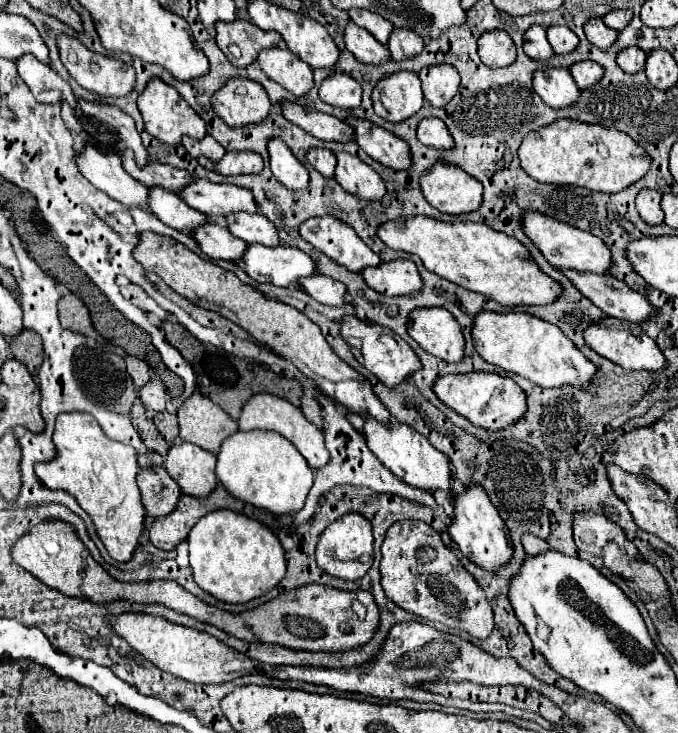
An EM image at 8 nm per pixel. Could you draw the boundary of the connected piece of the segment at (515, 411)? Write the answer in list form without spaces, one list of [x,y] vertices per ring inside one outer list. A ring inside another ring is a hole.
[[[476,370],[468,374],[446,374],[434,382],[436,396],[458,414],[466,416],[472,424],[488,428],[488,430],[502,430],[524,416],[526,410],[526,394],[522,388],[508,376]]]

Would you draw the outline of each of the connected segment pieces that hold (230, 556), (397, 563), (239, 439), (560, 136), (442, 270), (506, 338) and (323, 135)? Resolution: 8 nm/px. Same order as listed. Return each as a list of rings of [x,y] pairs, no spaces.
[[[216,510],[200,518],[188,534],[190,566],[196,584],[220,602],[244,604],[260,598],[286,574],[284,548],[260,522],[232,510]]]
[[[404,520],[388,528],[382,544],[380,574],[386,596],[406,612],[446,624],[452,630],[464,630],[476,638],[486,638],[494,630],[492,608],[484,590],[466,572],[458,556],[444,546],[440,534],[426,522]]]
[[[238,430],[232,438],[226,438],[218,454],[216,474],[234,498],[272,514],[296,514],[304,506],[314,478],[314,470],[296,454],[290,442],[284,442],[278,434],[260,434],[260,430],[252,434]]]
[[[558,120],[528,132],[518,148],[520,166],[536,182],[582,186],[598,192],[620,192],[640,180],[650,166],[648,154],[624,132],[578,120]]]
[[[430,216],[398,218],[376,228],[378,238],[394,250],[404,250],[420,256],[424,266],[458,286],[476,290],[490,296],[504,306],[550,306],[560,294],[560,284],[552,282],[536,262],[532,262],[528,250],[506,234],[492,230],[482,222],[442,222]]]
[[[478,312],[472,322],[472,340],[476,352],[486,362],[528,378],[542,388],[560,388],[564,384],[582,388],[596,374],[596,366],[586,356],[582,356],[576,344],[566,338],[558,326],[526,312]]]
[[[284,100],[280,106],[282,106],[282,116],[288,122],[300,126],[302,130],[320,140],[336,140],[336,142],[352,140],[352,130],[348,130],[348,126],[344,126],[344,122],[334,116],[308,110],[288,100]]]

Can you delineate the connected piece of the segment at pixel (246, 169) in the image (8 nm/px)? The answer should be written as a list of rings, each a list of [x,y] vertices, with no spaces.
[[[226,152],[218,162],[214,162],[214,170],[224,176],[236,174],[258,174],[264,162],[256,152]]]

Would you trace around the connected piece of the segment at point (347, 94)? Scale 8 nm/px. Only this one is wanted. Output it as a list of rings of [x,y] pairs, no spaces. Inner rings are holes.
[[[334,72],[328,78],[324,78],[324,82],[320,84],[320,98],[330,106],[346,110],[358,108],[362,98],[362,86],[348,74]]]

